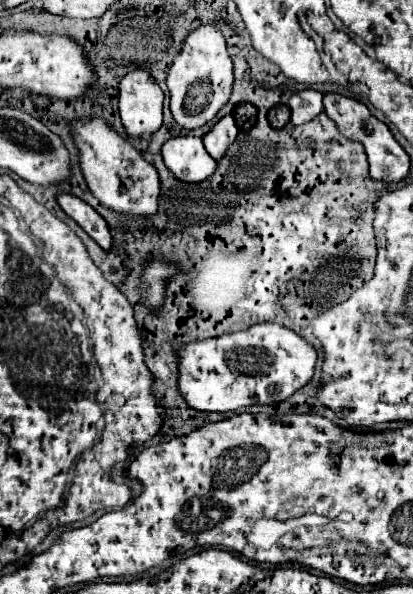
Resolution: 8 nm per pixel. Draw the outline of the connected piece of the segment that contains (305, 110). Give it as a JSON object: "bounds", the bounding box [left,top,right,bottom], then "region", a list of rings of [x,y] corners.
{"bounds":[289,88,323,126],"region":[[[313,88],[295,92],[289,100],[289,108],[291,108],[291,122],[295,126],[305,124],[323,112],[323,94]]]}

